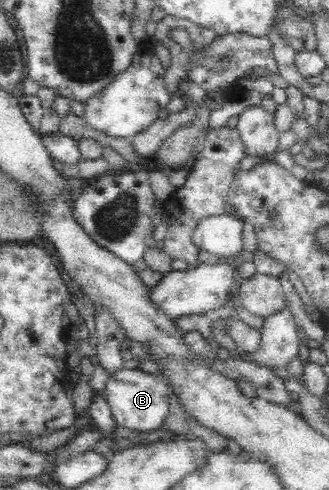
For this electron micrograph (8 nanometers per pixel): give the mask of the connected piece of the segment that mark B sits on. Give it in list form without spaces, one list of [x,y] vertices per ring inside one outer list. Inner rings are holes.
[[[144,365],[114,372],[107,380],[103,392],[117,426],[149,433],[158,430],[169,415],[172,395],[167,389],[167,382]]]

